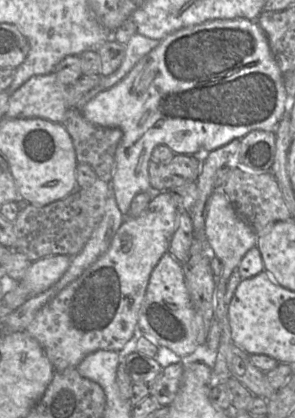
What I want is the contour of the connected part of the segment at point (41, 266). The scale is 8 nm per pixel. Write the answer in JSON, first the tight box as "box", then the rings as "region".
{"box":[17,255,72,296],"region":[[[53,255],[32,262],[23,279],[17,284],[23,284],[31,296],[42,293],[53,286],[67,271],[72,257],[66,255]]]}

